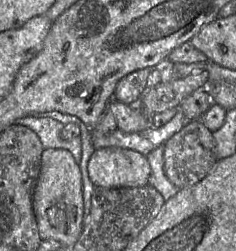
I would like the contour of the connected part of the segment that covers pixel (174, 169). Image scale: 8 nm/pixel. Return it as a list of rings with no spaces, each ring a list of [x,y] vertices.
[[[201,120],[187,122],[164,144],[164,172],[169,181],[179,189],[201,181],[215,166],[217,160],[213,132]]]

